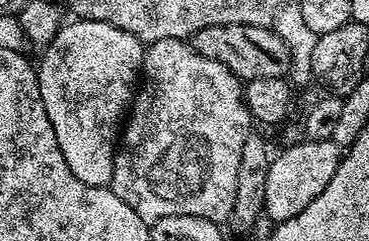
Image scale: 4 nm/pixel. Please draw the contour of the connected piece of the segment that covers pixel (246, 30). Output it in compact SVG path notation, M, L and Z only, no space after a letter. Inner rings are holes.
M221 25L204 27L192 38L194 50L235 73L245 83L252 79L276 79L290 72L290 49L273 28L253 29L247 25Z

